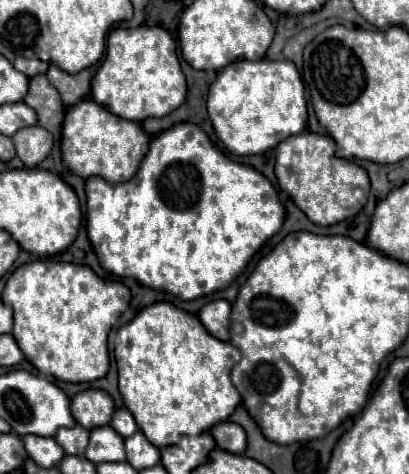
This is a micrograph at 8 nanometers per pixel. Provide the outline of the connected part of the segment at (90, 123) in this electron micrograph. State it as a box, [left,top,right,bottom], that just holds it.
[61,99,149,183]

